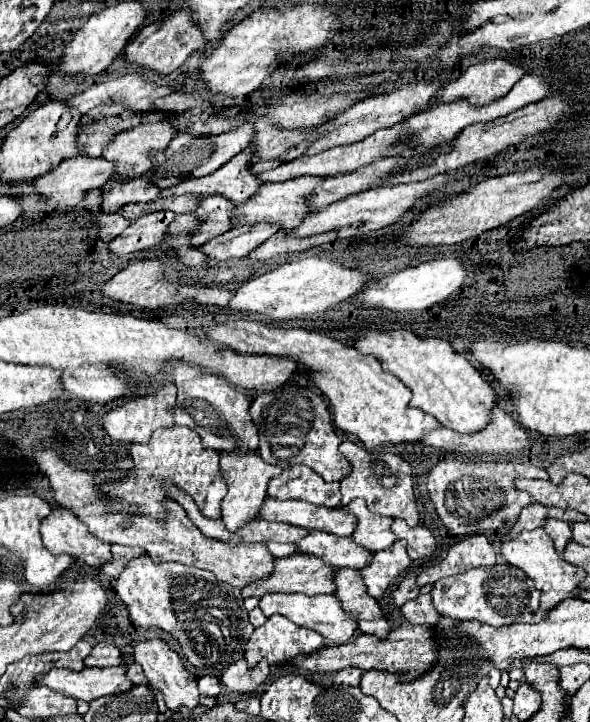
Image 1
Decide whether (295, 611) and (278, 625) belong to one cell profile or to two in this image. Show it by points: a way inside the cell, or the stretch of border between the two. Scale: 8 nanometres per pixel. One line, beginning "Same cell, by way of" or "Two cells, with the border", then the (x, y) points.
Two cells, with the border (266, 617), (273, 614), (282, 614), (291, 622), (297, 624), (297, 626), (310, 628), (318, 632), (326, 640)

